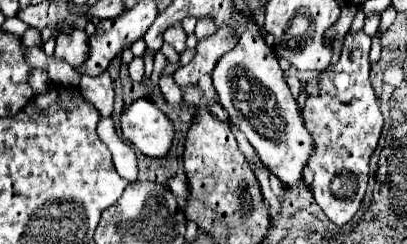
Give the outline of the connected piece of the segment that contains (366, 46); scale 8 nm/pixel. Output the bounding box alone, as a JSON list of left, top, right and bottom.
[301,31,383,225]

